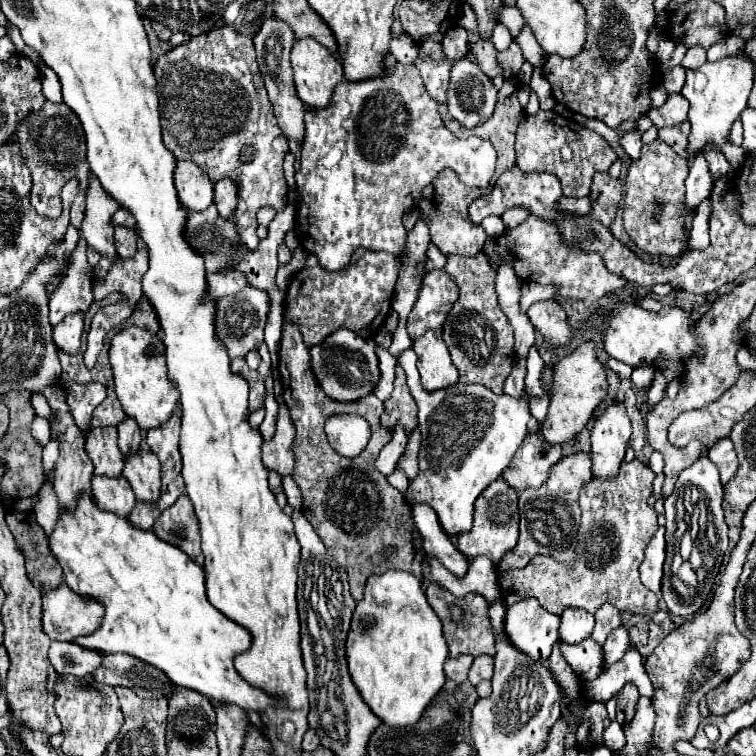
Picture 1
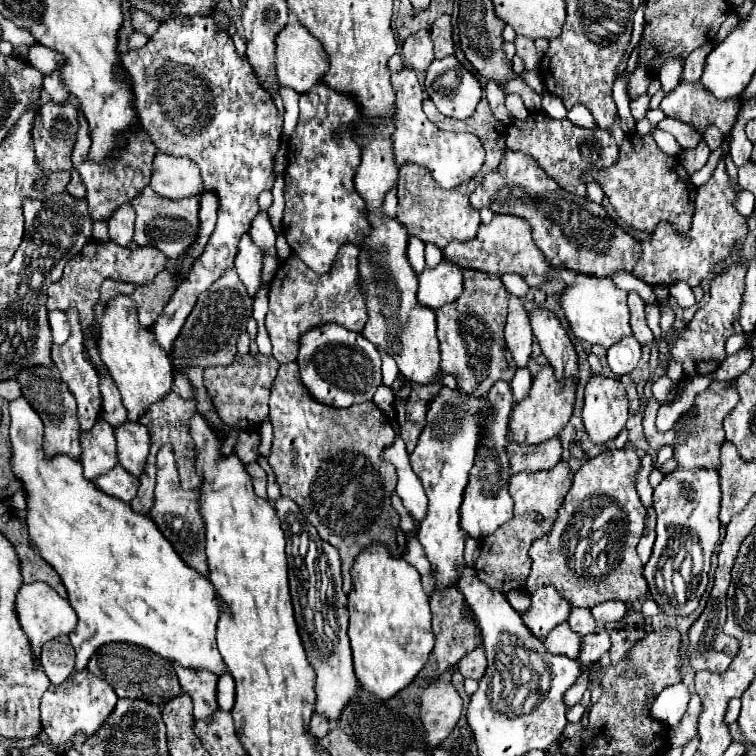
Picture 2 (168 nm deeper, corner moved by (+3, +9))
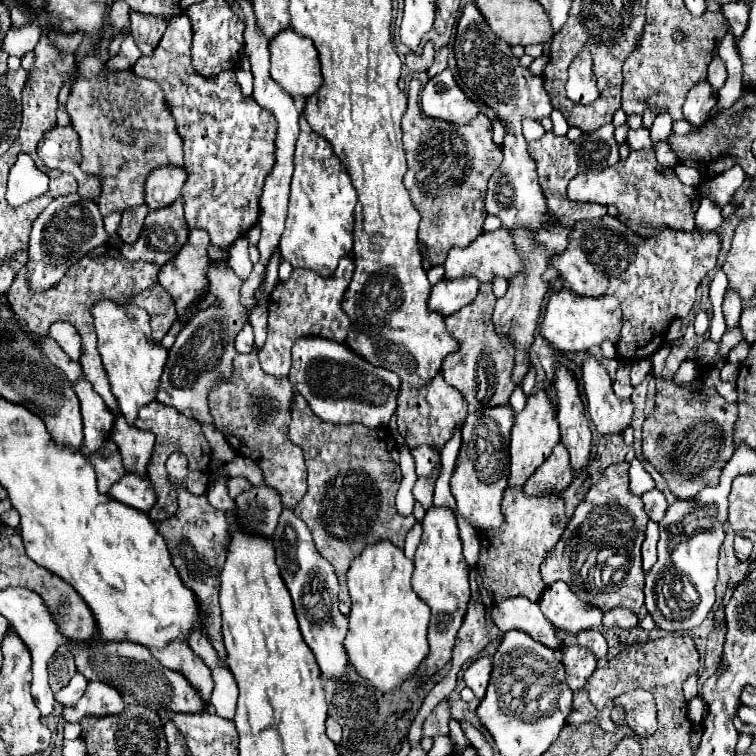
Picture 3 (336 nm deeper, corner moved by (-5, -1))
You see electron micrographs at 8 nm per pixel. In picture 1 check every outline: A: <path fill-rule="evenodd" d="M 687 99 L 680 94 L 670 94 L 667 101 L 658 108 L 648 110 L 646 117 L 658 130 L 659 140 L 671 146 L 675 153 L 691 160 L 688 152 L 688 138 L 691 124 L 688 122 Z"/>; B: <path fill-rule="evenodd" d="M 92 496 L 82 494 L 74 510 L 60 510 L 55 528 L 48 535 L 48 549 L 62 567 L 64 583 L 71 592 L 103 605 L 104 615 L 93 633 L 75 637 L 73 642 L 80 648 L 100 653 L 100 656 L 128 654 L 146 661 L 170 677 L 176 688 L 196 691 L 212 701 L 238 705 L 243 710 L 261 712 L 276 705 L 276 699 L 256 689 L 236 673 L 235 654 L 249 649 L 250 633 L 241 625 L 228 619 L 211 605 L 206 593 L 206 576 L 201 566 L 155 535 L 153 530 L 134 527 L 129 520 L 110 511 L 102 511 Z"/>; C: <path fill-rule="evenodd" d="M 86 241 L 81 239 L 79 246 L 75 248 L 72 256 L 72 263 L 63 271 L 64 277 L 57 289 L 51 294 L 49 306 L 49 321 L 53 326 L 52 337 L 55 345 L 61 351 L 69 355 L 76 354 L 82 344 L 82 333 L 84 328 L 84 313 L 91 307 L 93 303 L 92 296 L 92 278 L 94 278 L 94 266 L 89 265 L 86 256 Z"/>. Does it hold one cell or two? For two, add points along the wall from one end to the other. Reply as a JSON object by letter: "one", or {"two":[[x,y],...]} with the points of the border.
{"A":{"two":[[687,120],[672,126],[657,129]]},"B":"one","C":{"two":[[82,314],[80,312],[73,312],[53,326]]}}

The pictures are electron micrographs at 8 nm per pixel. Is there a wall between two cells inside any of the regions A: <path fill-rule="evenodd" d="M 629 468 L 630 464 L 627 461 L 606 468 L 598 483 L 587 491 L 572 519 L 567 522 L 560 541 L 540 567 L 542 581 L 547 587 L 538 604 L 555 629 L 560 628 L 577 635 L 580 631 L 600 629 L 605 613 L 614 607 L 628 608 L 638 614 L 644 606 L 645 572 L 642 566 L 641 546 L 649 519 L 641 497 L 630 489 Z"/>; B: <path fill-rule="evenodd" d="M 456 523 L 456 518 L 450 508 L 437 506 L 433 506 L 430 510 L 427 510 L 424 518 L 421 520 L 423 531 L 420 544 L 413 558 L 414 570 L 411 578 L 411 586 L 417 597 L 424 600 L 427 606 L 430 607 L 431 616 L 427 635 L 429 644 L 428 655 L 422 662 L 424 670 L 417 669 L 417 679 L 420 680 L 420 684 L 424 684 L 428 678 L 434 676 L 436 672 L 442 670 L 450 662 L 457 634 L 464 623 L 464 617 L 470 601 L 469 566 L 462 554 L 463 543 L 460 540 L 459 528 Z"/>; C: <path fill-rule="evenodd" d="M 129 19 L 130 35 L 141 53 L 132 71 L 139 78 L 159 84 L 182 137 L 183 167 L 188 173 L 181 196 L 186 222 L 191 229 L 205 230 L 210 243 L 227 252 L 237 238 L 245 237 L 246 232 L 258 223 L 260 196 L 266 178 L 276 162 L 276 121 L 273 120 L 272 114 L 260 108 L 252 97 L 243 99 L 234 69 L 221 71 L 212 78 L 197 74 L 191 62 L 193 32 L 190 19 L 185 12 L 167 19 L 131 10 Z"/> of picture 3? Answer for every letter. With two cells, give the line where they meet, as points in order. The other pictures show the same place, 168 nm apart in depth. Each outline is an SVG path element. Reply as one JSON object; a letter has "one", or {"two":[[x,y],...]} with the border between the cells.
{"A":{"two":[[547,586],[553,581],[561,580],[583,601],[597,605],[605,612]]},"B":"one","C":{"two":[[169,19],[163,34],[152,52],[141,56]]}}

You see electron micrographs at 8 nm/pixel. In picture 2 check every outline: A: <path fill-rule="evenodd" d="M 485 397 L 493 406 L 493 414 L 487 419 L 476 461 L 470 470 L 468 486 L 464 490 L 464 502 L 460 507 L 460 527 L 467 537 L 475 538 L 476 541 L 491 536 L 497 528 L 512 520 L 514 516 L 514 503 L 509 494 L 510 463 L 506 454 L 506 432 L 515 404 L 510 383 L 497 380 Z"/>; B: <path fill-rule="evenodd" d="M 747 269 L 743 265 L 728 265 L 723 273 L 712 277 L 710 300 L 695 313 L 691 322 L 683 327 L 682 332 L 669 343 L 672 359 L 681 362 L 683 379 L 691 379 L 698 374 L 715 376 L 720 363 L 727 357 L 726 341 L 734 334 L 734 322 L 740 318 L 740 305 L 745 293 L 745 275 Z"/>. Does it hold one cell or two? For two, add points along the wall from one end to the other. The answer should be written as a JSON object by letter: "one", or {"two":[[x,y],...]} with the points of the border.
{"A":"one","B":"one"}

